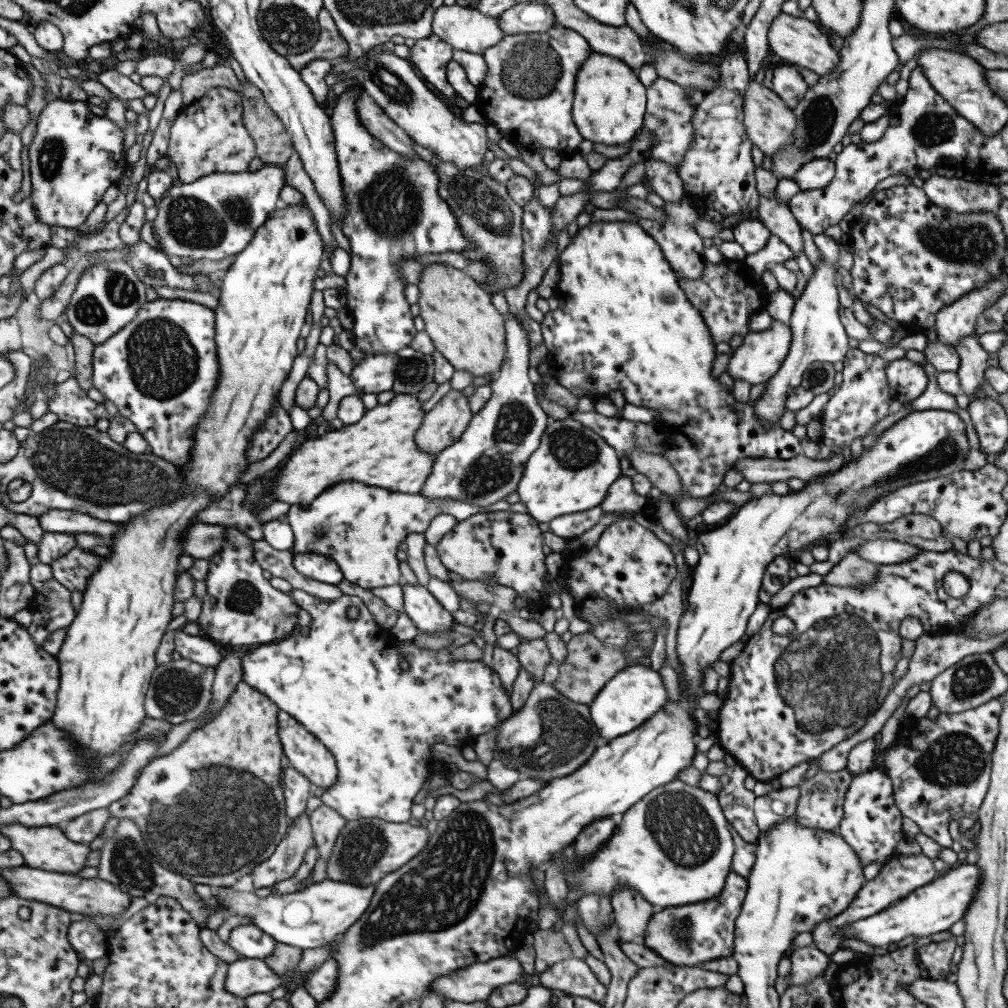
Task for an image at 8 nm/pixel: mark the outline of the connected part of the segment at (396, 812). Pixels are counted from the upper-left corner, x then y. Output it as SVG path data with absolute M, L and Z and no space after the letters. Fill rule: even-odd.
M294 588L289 594L296 600L296 604L300 606L300 609L304 609L310 614L310 634L303 636L299 632L295 632L280 642L262 645L253 652L246 652L242 660L242 682L246 682L251 688L256 688L262 695L268 696L269 700L278 705L279 710L284 710L284 712L294 717L308 732L314 734L334 756L338 769L338 778L321 795L321 800L324 804L338 811L342 817L346 817L347 821L379 818L391 823L407 822L411 817L412 805L415 804L414 798L422 790L422 786L430 781L436 773L443 773L447 777L449 776L444 768L445 764L432 754L432 746L442 742L442 744L448 746L461 748L466 743L460 742L468 741L467 744L471 744L475 736L491 731L514 712L512 702L510 702L510 694L504 691L496 672L487 667L482 660L476 662L454 660L450 650L422 650L412 641L398 642L390 631L382 629L376 623L374 616L370 614L364 602L357 596L343 594L338 600L322 600L322 598L316 598L316 596L312 596L312 594L304 592L304 590ZM350 606L356 606L360 611L360 616L356 620L350 620L347 616ZM404 658L410 664L407 671L400 668L400 662Z

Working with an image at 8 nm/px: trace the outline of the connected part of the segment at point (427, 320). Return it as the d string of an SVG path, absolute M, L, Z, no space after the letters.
M441 262L425 266L416 286L420 290L419 315L435 349L457 370L471 372L474 377L496 375L506 355L506 333L505 320L492 304L492 294L464 270Z

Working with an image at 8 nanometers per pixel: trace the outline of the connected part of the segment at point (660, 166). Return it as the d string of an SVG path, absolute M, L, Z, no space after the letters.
M648 161L646 164L645 184L666 203L679 204L686 196L684 182L667 163Z

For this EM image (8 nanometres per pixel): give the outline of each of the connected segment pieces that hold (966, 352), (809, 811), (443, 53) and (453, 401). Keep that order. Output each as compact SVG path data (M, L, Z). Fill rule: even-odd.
M966 336L962 338L955 347L960 357L959 376L960 386L963 394L966 394L970 400L984 398L982 394L982 384L984 384L984 374L986 368L994 361L991 353L980 346L979 339L976 336Z
M848 769L838 770L838 772L818 772L811 778L807 778L799 783L800 798L796 805L796 822L806 828L814 830L826 830L835 832L843 817L843 802L846 791L851 785L854 774Z
M436 34L417 40L409 50L409 61L418 68L426 82L445 94L446 98L455 99L453 86L447 79L447 66L453 59L454 48L440 40Z
M450 389L434 408L425 414L424 423L416 430L414 441L418 449L436 456L462 436L473 416L468 397L464 396L461 390Z

